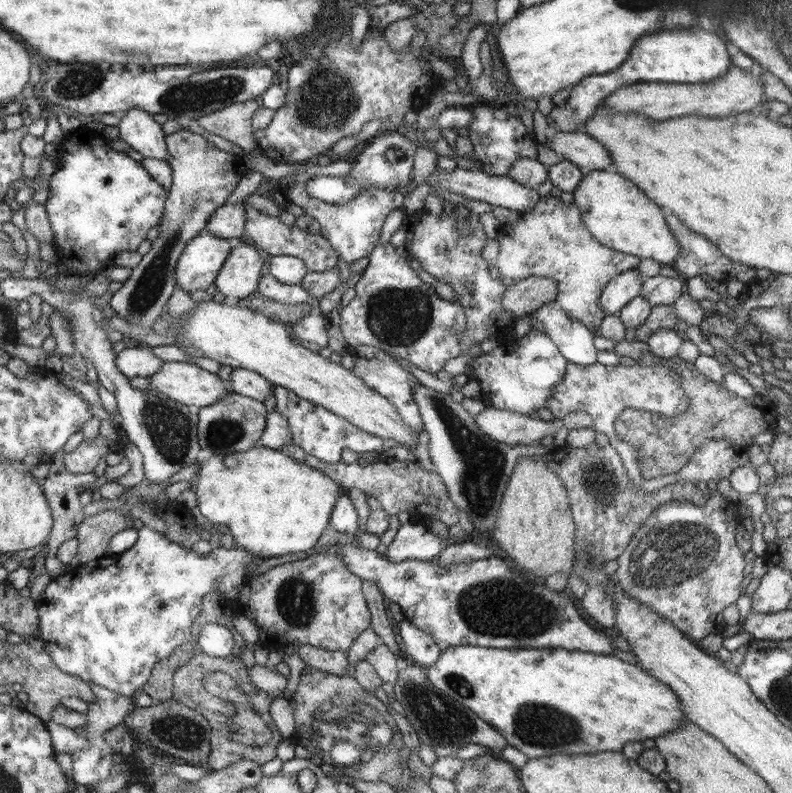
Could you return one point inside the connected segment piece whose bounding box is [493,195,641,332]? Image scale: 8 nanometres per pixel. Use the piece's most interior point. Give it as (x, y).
(551, 241)

